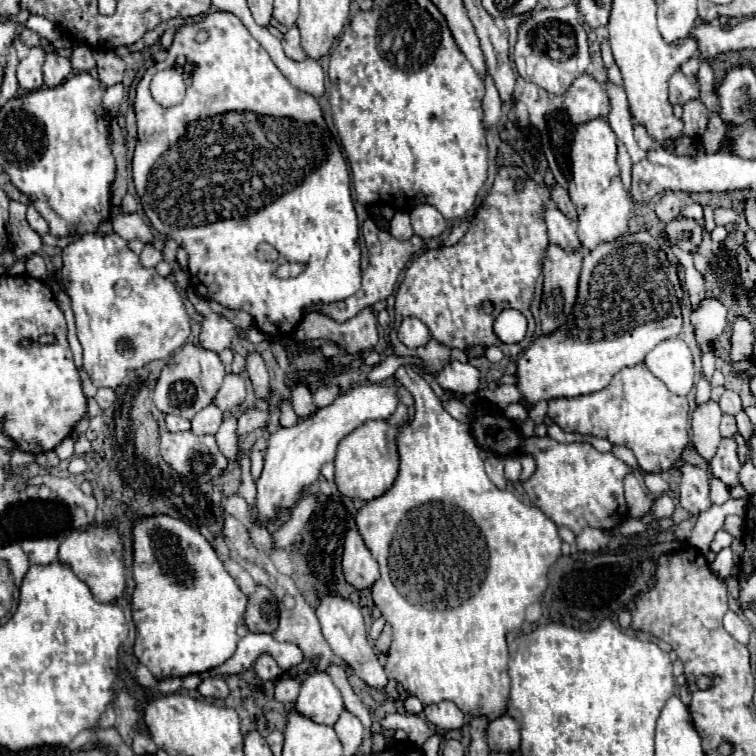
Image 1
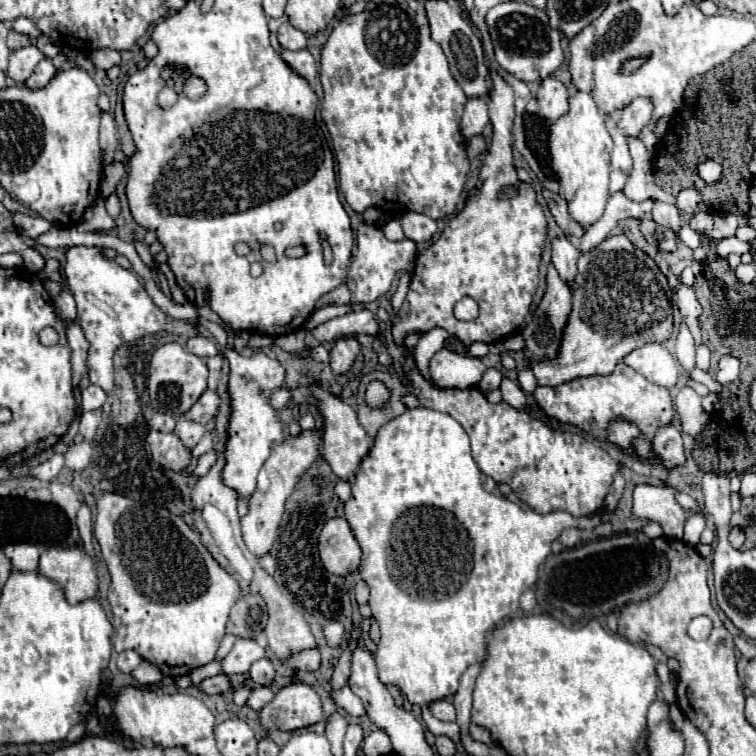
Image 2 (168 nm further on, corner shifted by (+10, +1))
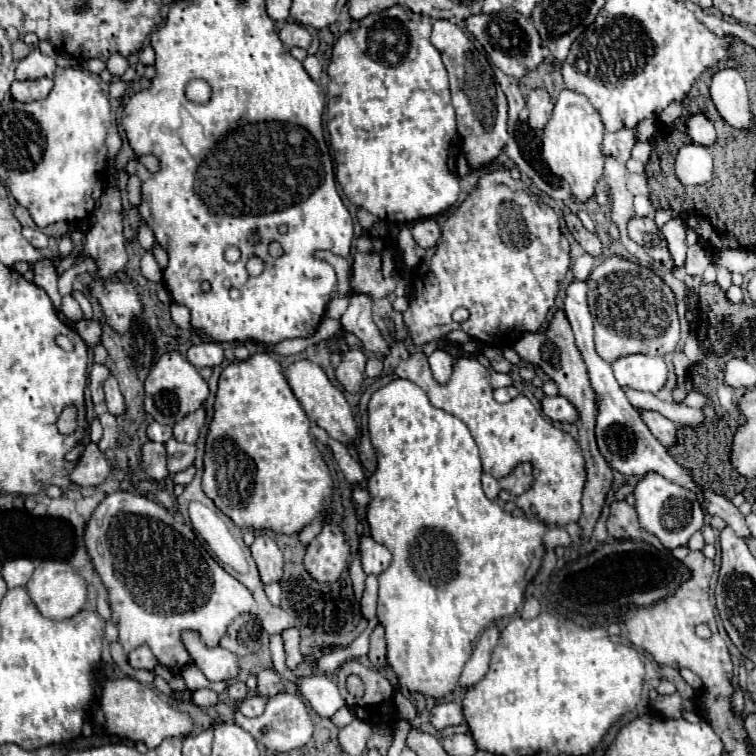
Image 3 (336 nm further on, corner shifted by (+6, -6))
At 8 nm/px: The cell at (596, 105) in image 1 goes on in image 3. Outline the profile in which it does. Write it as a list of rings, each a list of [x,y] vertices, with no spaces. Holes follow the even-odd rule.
[[[532,90],[530,94],[526,94],[526,108],[530,112],[528,116],[528,124],[534,130],[542,130],[546,126],[546,122],[552,116],[552,98],[546,90]]]

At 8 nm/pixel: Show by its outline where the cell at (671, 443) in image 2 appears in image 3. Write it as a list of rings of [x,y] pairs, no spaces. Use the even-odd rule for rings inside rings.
[[[636,408],[636,412],[640,414],[640,418],[644,420],[644,424],[650,428],[650,432],[654,434],[654,438],[662,444],[662,446],[672,446],[676,442],[676,424],[672,420],[668,420],[666,416],[662,416],[660,412],[654,410],[644,410],[644,408]]]

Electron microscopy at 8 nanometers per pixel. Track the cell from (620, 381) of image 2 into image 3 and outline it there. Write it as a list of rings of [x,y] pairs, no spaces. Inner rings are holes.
[[[544,396],[542,398],[542,412],[554,422],[576,422],[578,420],[576,408],[564,396],[554,396],[554,398]]]

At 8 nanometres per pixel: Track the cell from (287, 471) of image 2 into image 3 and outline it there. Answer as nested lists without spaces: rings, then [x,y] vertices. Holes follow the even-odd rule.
[[[258,536],[250,546],[252,558],[256,560],[262,584],[282,580],[282,552],[270,536]]]

